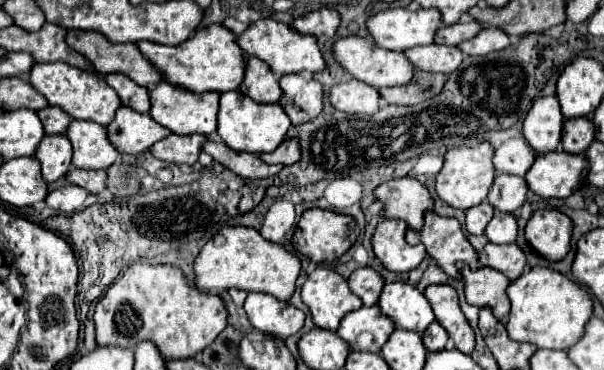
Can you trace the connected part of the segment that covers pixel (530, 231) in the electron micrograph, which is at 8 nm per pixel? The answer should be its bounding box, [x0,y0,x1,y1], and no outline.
[525,210,573,260]

